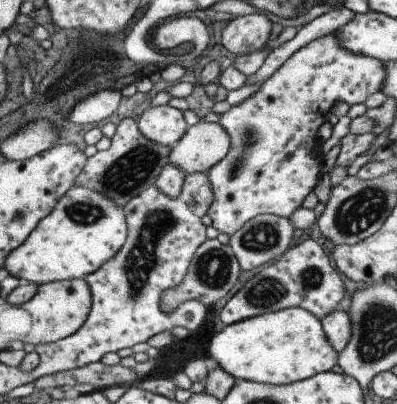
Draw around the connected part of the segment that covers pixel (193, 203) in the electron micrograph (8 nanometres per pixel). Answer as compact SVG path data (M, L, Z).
M207 172L185 174L179 198L196 217L202 217L212 201Z

